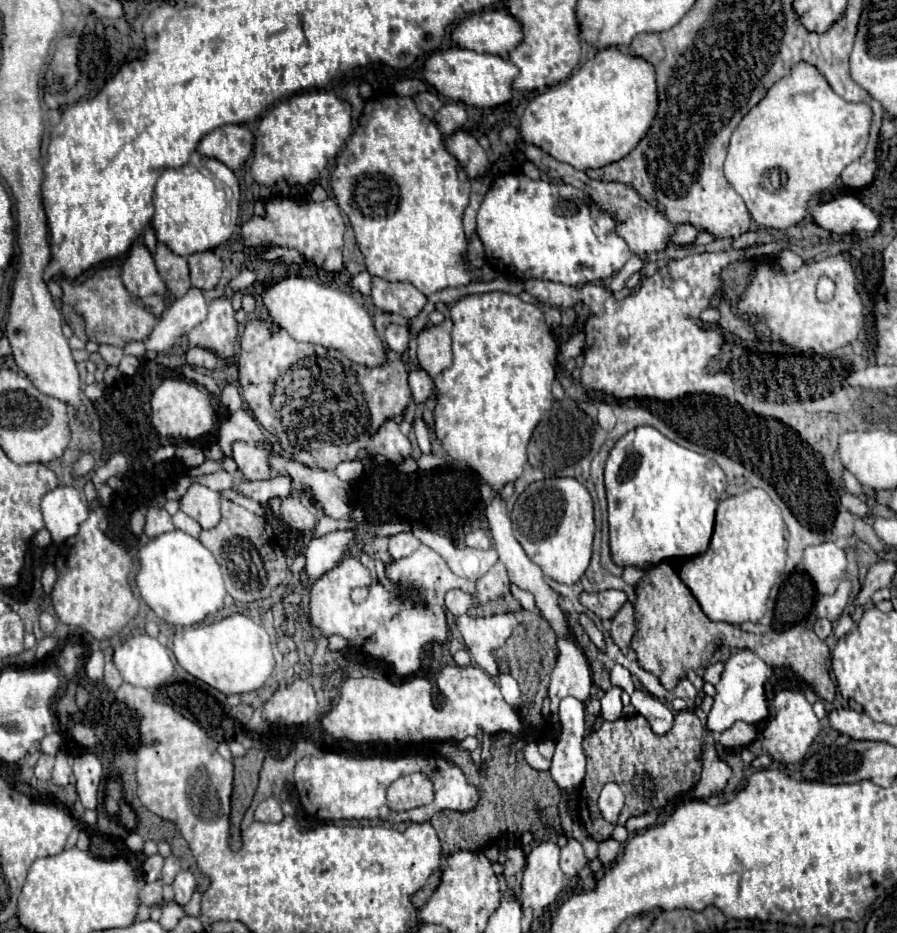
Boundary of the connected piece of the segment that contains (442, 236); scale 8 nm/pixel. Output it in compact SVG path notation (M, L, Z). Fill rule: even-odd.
M376 95L366 101L364 109L368 109L368 113L360 117L360 125L338 157L332 173L332 189L338 207L350 219L368 273L384 281L412 283L424 295L446 287L468 285L470 273L466 273L466 263L462 261L466 253L462 215L468 205L470 183L458 179L458 161L444 149L436 123L426 121L410 97Z

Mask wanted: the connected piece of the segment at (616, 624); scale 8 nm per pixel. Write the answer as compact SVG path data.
M626 601L622 609L612 617L612 625L610 625L610 635L614 643L622 649L622 653L628 651L632 633L634 633L634 607L630 601Z

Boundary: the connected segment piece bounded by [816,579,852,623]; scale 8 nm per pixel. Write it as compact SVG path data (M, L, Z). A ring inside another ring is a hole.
M842 579L840 587L836 589L836 593L818 597L818 601L816 601L816 615L818 617L826 617L828 621L834 623L844 613L846 603L850 599L850 593L852 593L852 583L848 579Z

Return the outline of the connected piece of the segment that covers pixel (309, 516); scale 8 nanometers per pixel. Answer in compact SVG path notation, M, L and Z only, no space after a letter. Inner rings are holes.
M290 495L280 505L282 519L298 533L310 533L316 527L316 513L302 501L302 497Z

